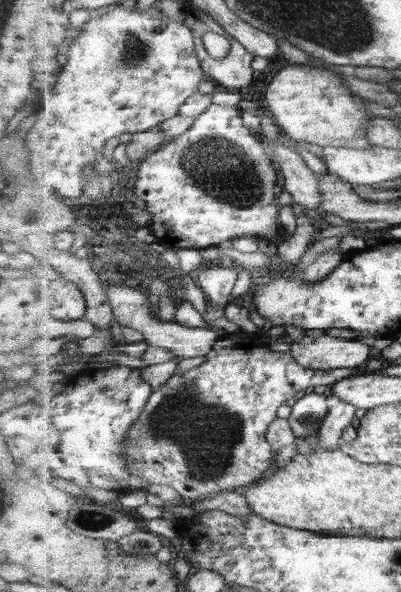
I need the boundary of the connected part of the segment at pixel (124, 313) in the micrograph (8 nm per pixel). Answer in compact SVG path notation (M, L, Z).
M112 285L106 286L108 299L112 303L115 312L114 318L121 327L133 328L141 332L143 339L148 346L168 348L178 358L198 358L198 356L207 356L215 348L216 341L222 336L222 331L202 326L202 328L188 328L182 326L175 320L162 321L152 314L150 300L148 296L136 288Z

